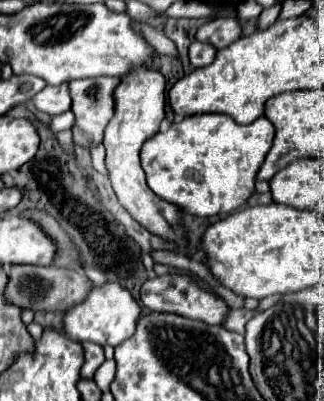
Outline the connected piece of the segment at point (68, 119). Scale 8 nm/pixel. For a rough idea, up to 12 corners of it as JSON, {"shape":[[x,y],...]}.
{"shape":[[72,112],[52,118],[52,130],[70,130],[76,122]]}

